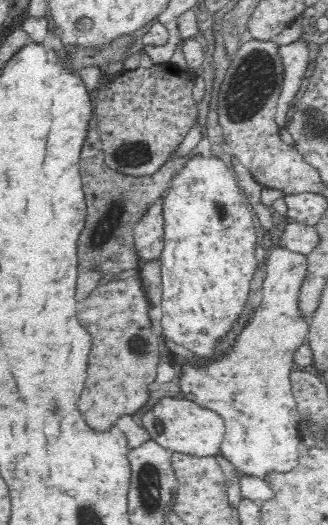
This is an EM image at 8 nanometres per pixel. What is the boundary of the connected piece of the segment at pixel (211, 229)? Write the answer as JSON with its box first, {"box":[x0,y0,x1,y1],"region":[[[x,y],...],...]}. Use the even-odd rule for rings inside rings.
{"box":[159,154,260,360],"region":[[[198,154],[188,160],[180,174],[172,178],[164,195],[164,248],[159,258],[163,289],[160,303],[162,334],[202,360],[212,360],[220,354],[218,346],[244,314],[250,282],[260,268],[256,260],[258,240],[251,211],[234,173],[217,157],[204,158]]]}

